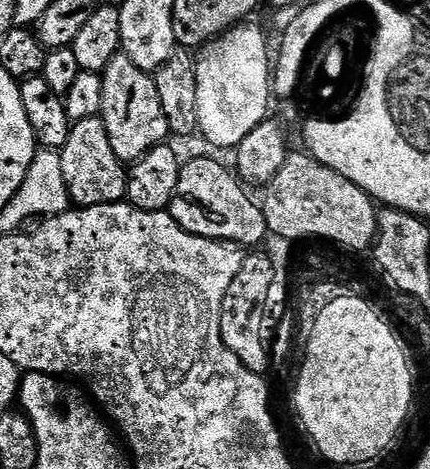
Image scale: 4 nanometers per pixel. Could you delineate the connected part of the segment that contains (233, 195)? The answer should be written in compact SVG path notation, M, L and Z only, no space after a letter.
M196 160L182 164L180 181L176 181L176 193L168 208L170 216L188 233L205 239L219 239L222 243L236 243L243 249L254 249L262 238L267 238L266 218L261 206L250 200L247 188L240 182L233 170L218 165L212 160Z

